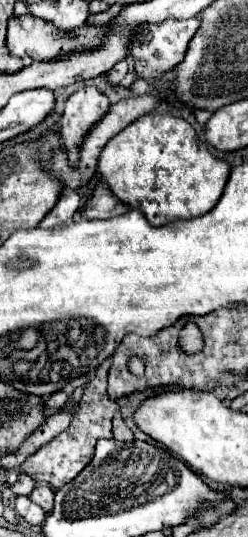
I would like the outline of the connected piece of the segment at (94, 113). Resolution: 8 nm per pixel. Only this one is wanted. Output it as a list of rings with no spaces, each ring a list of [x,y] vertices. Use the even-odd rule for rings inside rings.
[[[86,85],[66,99],[66,107],[60,119],[60,131],[66,149],[70,149],[70,161],[78,159],[78,141],[82,141],[86,131],[108,111],[108,107],[108,97],[94,85]]]

